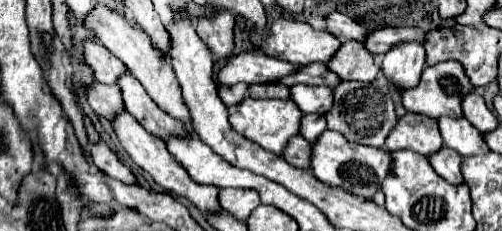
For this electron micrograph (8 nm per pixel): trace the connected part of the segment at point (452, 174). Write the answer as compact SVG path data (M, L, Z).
M441 147L441 151L435 151L429 155L429 163L435 169L437 175L441 175L447 183L463 183L461 175L461 155L449 147Z

